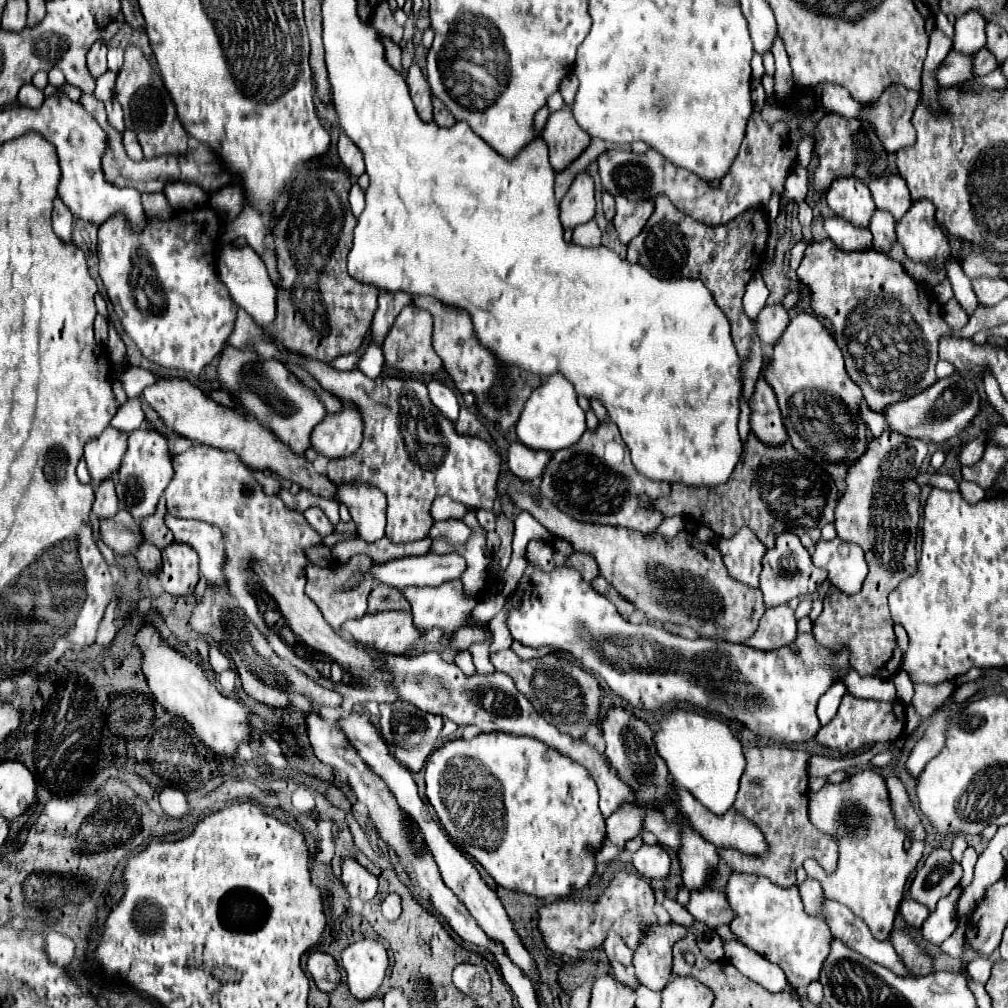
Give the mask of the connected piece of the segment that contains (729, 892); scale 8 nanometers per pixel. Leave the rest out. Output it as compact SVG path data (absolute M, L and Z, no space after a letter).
M734 872L726 886L726 898L732 910L738 914L738 918L730 924L732 932L740 936L748 948L778 964L792 988L804 992L808 982L818 980L822 964L830 952L832 934L828 926L820 922L820 918L808 916L804 912L796 886L780 888L764 876Z

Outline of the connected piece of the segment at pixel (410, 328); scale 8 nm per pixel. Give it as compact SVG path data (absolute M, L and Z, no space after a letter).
M414 304L404 306L404 310L398 314L394 326L390 328L382 350L384 350L384 366L386 368L396 368L398 372L404 374L438 374L442 370L442 360L434 352L432 346L432 314L426 310L416 308Z

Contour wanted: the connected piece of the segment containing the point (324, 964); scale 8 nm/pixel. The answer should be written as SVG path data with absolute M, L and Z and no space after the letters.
M312 952L306 964L308 972L312 974L316 986L322 992L332 992L340 984L340 970L336 960L326 952Z

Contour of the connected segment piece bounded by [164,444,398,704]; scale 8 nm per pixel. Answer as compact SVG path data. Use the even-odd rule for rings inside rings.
M194 444L172 458L174 480L166 488L164 498L168 512L176 518L196 518L222 528L226 538L226 576L230 594L266 636L274 652L312 678L316 684L338 692L344 700L362 704L368 700L394 702L398 700L392 688L392 676L380 670L364 650L352 648L336 634L322 618L320 608L304 594L304 550L320 544L320 536L312 530L300 512L292 512L278 496L266 496L262 486L252 478L248 466L232 452L212 446ZM232 528L244 528L244 540L234 540ZM288 626L294 632L294 642L286 644L280 638L280 628Z

